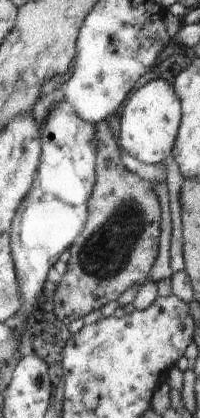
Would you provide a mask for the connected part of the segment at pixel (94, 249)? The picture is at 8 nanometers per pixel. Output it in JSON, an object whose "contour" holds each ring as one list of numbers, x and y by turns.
{"contour":[[106,120,95,123,94,130,98,140,96,182,88,200,88,222,70,246,66,273,61,276,53,296,53,313,67,327,72,320,118,300,128,288,148,282,148,272,158,254,160,204,149,180,128,172,122,164,118,136]]}

